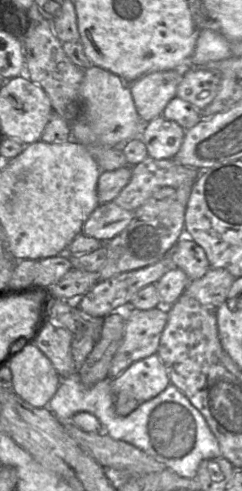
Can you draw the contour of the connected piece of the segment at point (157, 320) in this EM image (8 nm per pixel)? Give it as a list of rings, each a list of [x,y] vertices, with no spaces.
[[[162,306],[150,310],[127,309],[127,322],[123,341],[112,360],[109,377],[116,378],[134,362],[156,354],[167,320],[167,309]]]

